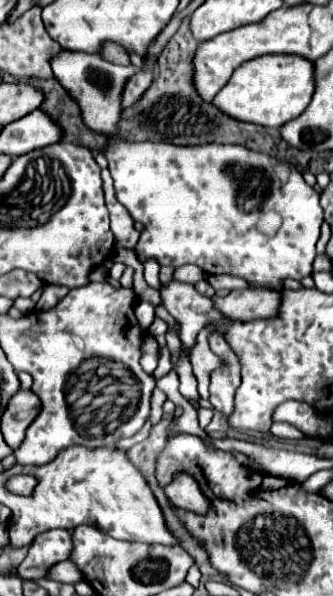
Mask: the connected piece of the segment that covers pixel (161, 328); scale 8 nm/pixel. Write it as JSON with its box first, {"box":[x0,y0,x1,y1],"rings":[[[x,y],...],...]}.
{"box":[149,317,167,356],"rings":[[[155,317],[153,323],[149,327],[149,331],[158,341],[158,355],[160,356],[161,347],[166,345],[165,334],[167,331],[167,323],[162,319]]]}

